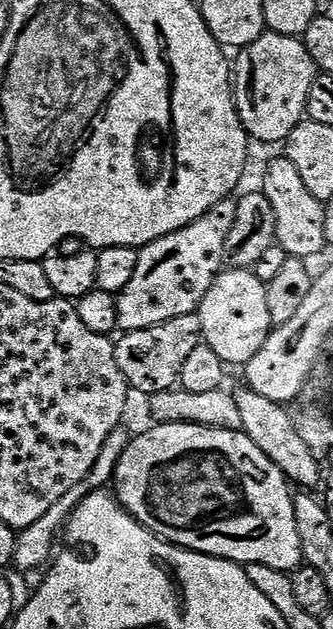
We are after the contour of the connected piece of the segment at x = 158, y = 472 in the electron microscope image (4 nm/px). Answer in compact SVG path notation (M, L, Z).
M194 423L150 425L143 435L135 434L124 449L114 470L112 491L135 521L178 547L217 559L231 559L239 565L268 565L268 569L287 573L303 566L291 484L243 430L229 431Z

